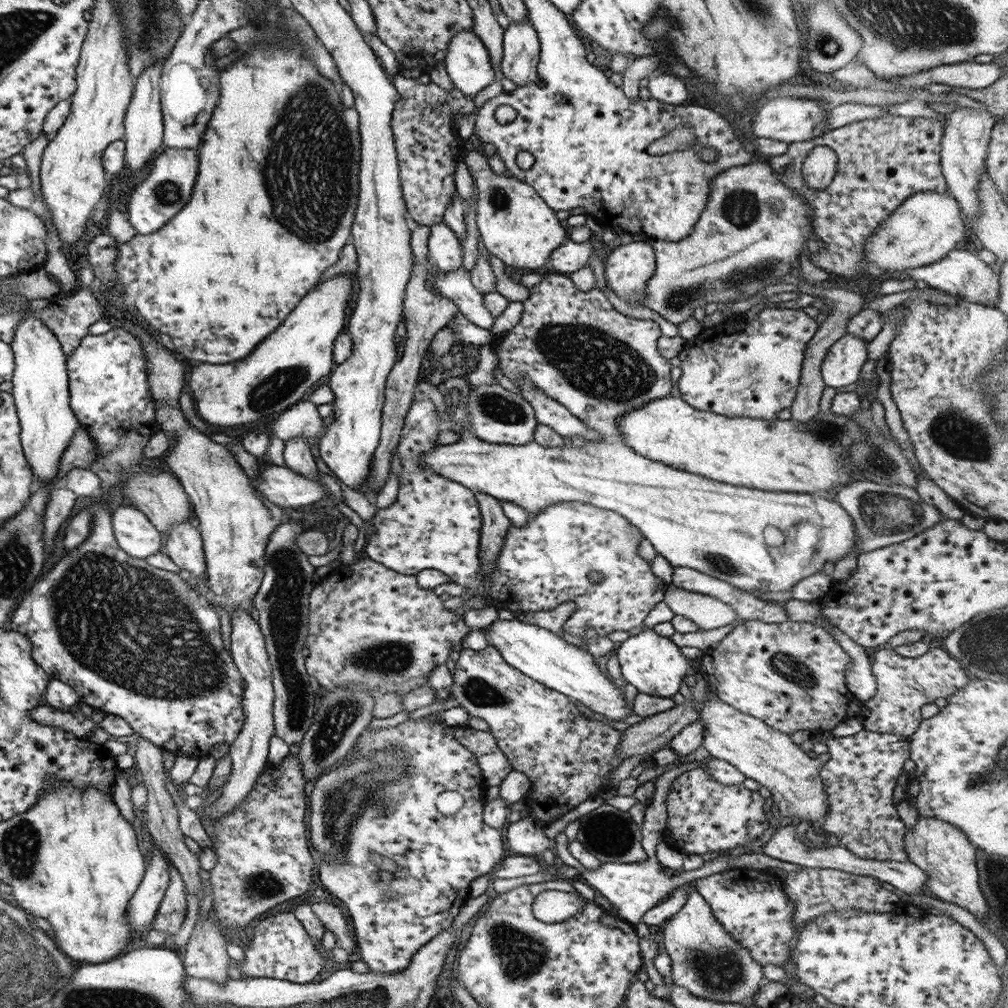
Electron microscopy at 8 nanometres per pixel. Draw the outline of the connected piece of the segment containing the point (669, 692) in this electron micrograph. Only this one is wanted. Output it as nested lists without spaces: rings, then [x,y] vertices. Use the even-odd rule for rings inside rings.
[[[642,628],[630,635],[617,649],[616,657],[621,676],[627,684],[635,686],[638,692],[649,696],[671,698],[678,692],[681,679],[691,672],[689,660],[684,658],[669,637],[659,636],[653,629]]]

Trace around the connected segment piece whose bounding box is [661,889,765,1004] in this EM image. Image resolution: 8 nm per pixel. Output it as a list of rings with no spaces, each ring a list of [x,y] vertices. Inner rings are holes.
[[[689,889],[687,900],[684,905],[663,923],[661,930],[662,947],[670,958],[670,975],[672,984],[687,990],[689,994],[697,998],[704,998],[715,1002],[732,1002],[733,1004],[744,1004],[750,1002],[758,991],[765,978],[761,974],[762,966],[755,962],[754,958],[744,949],[713,916],[710,906],[705,899],[696,891]]]

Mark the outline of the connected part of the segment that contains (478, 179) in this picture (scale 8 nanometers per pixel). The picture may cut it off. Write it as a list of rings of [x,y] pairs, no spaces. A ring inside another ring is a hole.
[[[469,151],[462,156],[470,175],[473,175],[476,188],[475,222],[488,254],[515,268],[535,270],[543,266],[550,254],[567,240],[564,225],[555,217],[554,211],[528,184],[491,171],[486,157],[481,153]]]

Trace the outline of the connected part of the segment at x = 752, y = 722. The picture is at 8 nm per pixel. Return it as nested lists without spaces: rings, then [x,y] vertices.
[[[713,697],[702,702],[702,708],[698,711],[698,720],[703,725],[703,736],[700,745],[709,752],[710,756],[717,760],[724,760],[734,766],[745,778],[755,780],[760,786],[764,786],[770,792],[771,804],[782,817],[792,816],[793,822],[810,820],[818,825],[827,810],[826,794],[822,780],[819,778],[819,767],[826,762],[825,754],[809,757],[799,745],[789,739],[790,735],[771,729],[761,720],[753,716],[743,714],[732,706],[725,704],[721,699]]]

